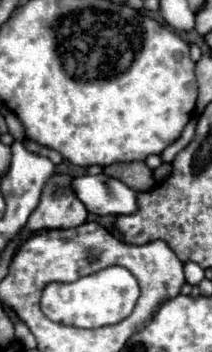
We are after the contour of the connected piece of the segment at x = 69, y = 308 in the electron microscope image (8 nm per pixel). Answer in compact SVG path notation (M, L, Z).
M108 267L98 271L98 275L82 277L74 283L50 283L50 297L42 297L42 311L54 323L82 327L82 329L98 329L106 325L116 325L126 319L140 295L138 281L124 267Z

